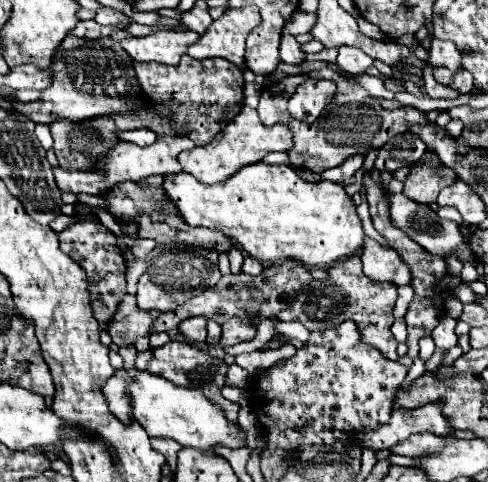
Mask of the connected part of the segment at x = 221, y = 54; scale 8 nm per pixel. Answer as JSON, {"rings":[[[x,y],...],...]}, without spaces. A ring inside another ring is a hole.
{"rings":[[[256,6],[226,8],[226,12],[208,26],[208,30],[200,36],[200,40],[188,48],[188,56],[196,58],[196,60],[206,60],[206,58],[218,56],[218,58],[226,58],[226,60],[234,62],[236,66],[242,66],[242,62],[244,62],[244,42],[246,42],[246,36],[258,24],[260,24],[260,12],[256,10]]]}

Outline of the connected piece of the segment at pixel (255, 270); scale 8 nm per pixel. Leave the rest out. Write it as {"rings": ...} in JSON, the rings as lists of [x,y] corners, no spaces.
{"rings":[[[246,256],[242,265],[242,272],[251,276],[258,276],[263,272],[263,265],[261,262],[251,256]]]}

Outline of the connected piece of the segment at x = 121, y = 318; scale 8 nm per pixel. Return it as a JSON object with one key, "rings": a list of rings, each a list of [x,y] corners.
{"rings":[[[126,294],[118,306],[118,312],[114,314],[110,326],[106,328],[112,336],[112,342],[116,346],[134,346],[134,342],[142,336],[150,336],[152,322],[162,312],[158,310],[142,310],[136,304],[136,298]]]}

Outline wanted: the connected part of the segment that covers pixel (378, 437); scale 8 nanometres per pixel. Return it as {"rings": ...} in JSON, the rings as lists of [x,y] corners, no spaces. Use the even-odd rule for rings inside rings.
{"rings":[[[436,402],[424,404],[420,408],[412,408],[412,410],[394,408],[392,418],[386,426],[360,432],[356,434],[356,438],[360,440],[362,446],[384,450],[384,448],[396,446],[398,442],[406,440],[412,434],[426,432],[426,430],[440,436],[454,432],[454,428],[450,426],[450,420],[442,412],[442,406],[436,406]]]}

